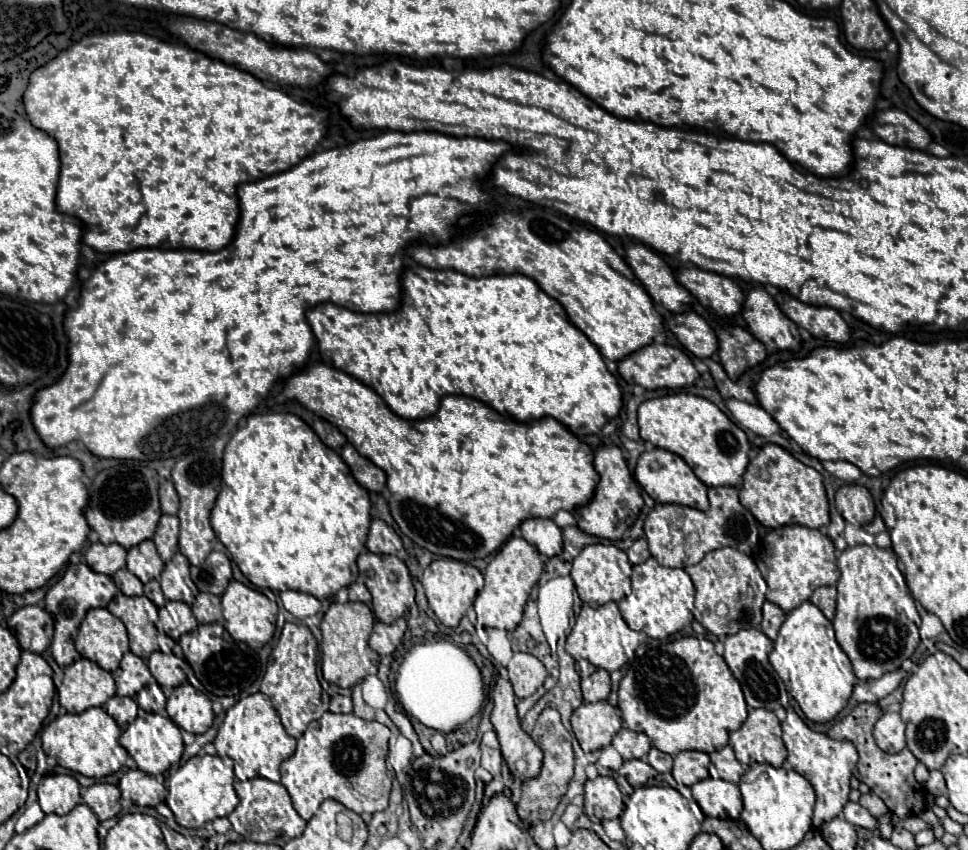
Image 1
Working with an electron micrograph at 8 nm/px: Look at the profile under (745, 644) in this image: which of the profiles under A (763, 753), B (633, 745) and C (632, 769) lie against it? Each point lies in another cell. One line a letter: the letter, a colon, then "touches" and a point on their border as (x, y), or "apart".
A: touches (760, 707)
B: apart
C: apart

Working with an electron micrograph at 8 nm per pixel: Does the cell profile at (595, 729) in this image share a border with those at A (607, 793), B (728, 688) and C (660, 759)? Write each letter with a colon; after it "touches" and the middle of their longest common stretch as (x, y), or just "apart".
A: apart
B: touches (620, 715)
C: apart

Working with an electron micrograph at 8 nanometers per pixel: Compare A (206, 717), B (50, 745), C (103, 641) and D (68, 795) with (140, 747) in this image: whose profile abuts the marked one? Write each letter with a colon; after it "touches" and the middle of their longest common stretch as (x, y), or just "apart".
A: touches (173, 721)
B: touches (122, 745)
C: apart
D: apart

